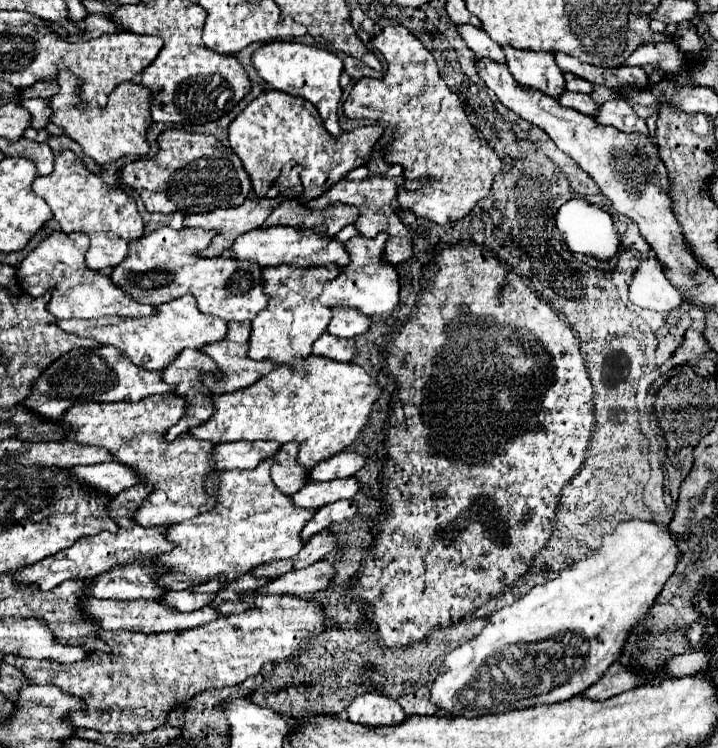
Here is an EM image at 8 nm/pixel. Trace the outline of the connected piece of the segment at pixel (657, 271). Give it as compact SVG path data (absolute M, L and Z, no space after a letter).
M650 257L644 259L634 271L630 301L650 311L672 311L682 305L682 295L666 279L662 263L656 257Z

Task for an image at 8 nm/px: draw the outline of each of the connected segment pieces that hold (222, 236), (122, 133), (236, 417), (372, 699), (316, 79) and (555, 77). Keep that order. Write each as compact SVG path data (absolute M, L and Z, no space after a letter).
M264 197L264 199L246 199L240 207L234 209L214 209L212 213L204 213L204 215L188 215L186 225L188 227L202 227L202 229L216 229L218 235L214 237L212 245L202 253L206 257L218 257L222 255L226 249L230 249L232 241L236 241L236 237L262 227L262 223L266 221L266 217L274 211L274 207L278 207L282 201L280 197L276 197L276 201L272 197Z
M70 71L58 73L58 85L60 85L60 93L50 99L50 105L54 111L52 123L64 127L66 135L82 147L84 155L92 157L98 165L104 165L124 155L148 153L150 145L148 145L146 133L152 125L152 115L150 115L152 91L150 89L132 81L121 83L110 94L106 109L100 109L98 105L92 105L92 103L82 107L80 79L74 77L74 73Z
M312 355L306 365L308 373L304 375L296 375L294 371L290 373L290 367L280 365L242 391L214 395L216 413L208 423L192 429L192 433L208 433L208 437L196 439L212 439L214 443L258 439L280 443L298 441L298 461L306 469L334 457L350 447L358 439L358 433L368 425L372 405L378 401L382 387L356 363L340 363Z
M364 693L348 705L346 719L366 727L386 727L404 723L406 715L394 699L378 693Z
M274 41L274 43L266 43L266 45L258 47L256 53L252 55L252 61L254 61L254 67L260 73L260 77L272 89L308 99L318 109L328 133L334 137L338 137L342 133L340 123L338 123L338 103L342 97L338 79L340 79L344 65L338 55L334 55L326 49L318 49L318 47L294 43L294 41L290 41L290 43Z
M504 49L506 53L506 61L508 61L508 69L510 73L516 77L516 81L520 81L520 85L526 85L542 95L548 95L552 99L560 99L560 95L566 91L566 83L564 83L564 73L560 71L560 67L554 61L552 53L536 53L536 51L524 51L520 53L518 49Z

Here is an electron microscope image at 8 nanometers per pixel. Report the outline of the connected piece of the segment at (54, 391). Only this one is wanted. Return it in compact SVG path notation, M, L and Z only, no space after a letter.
M96 347L96 349L74 349L52 363L46 373L38 379L32 389L32 397L22 405L36 409L40 417L60 419L72 405L80 401L110 403L110 401L140 401L154 393L170 393L176 385L168 385L162 379L162 373L152 373L134 365L124 353L114 347Z

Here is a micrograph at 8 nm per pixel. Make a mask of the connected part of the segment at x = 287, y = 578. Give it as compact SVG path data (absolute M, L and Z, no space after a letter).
M316 561L316 565L308 565L304 569L296 569L276 577L264 589L260 589L260 593L264 595L292 593L298 597L308 597L310 593L328 589L334 577L336 577L334 565L330 565L328 561Z

